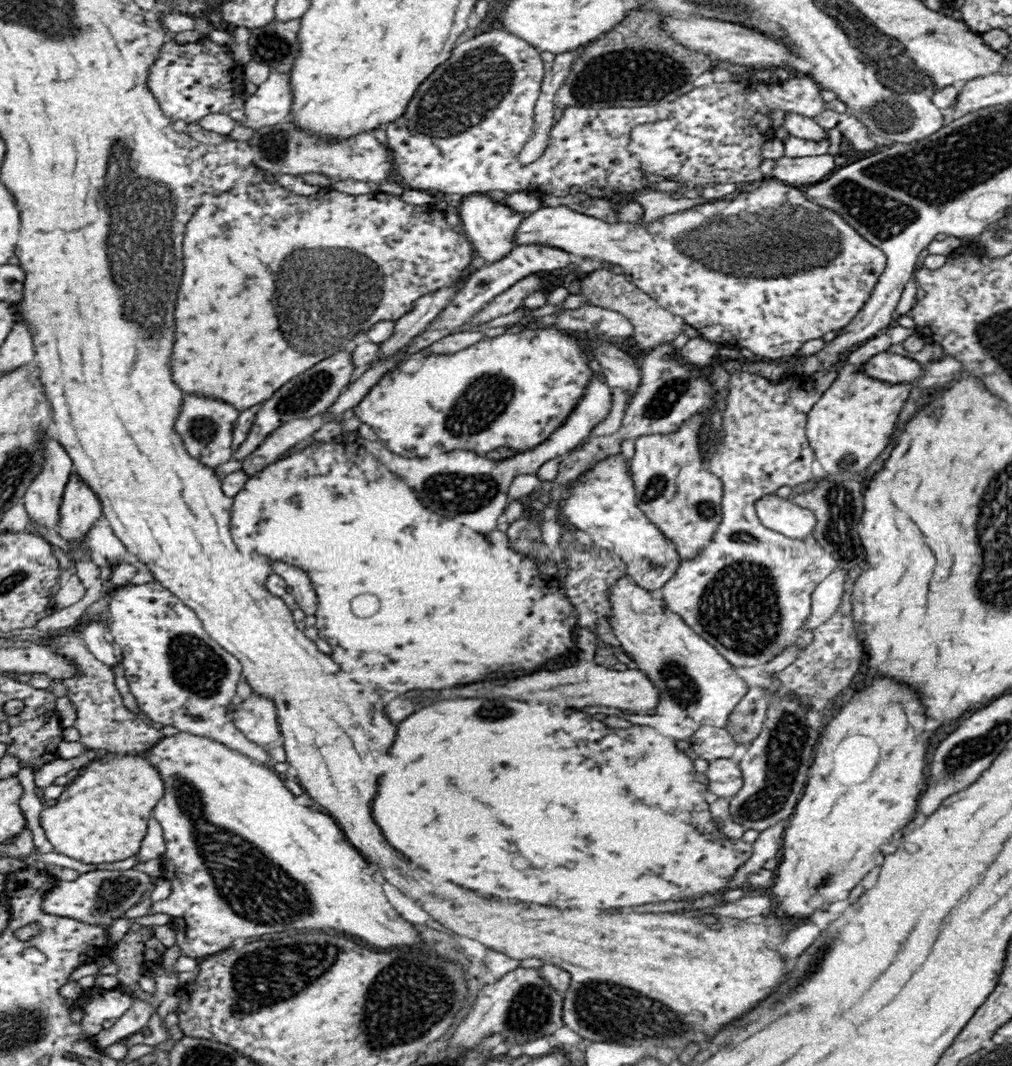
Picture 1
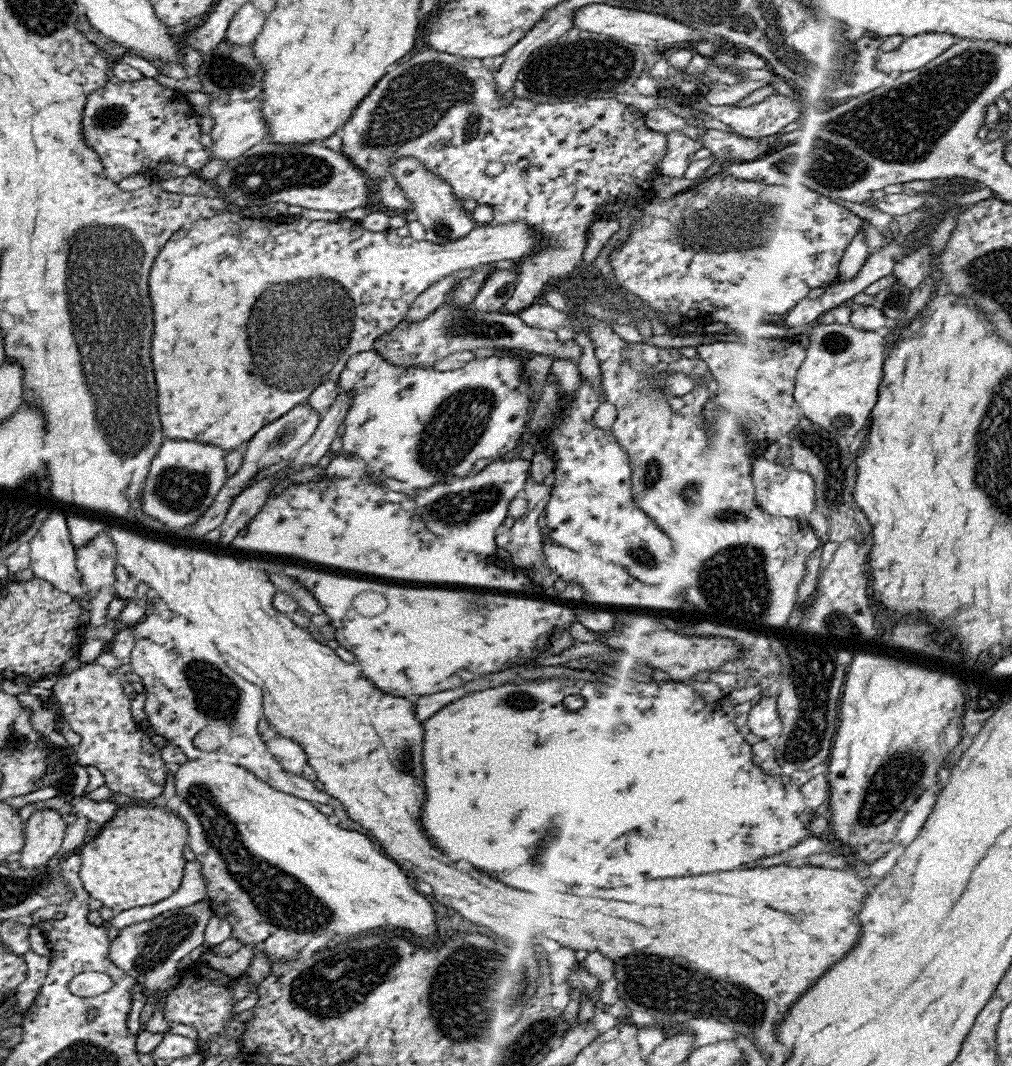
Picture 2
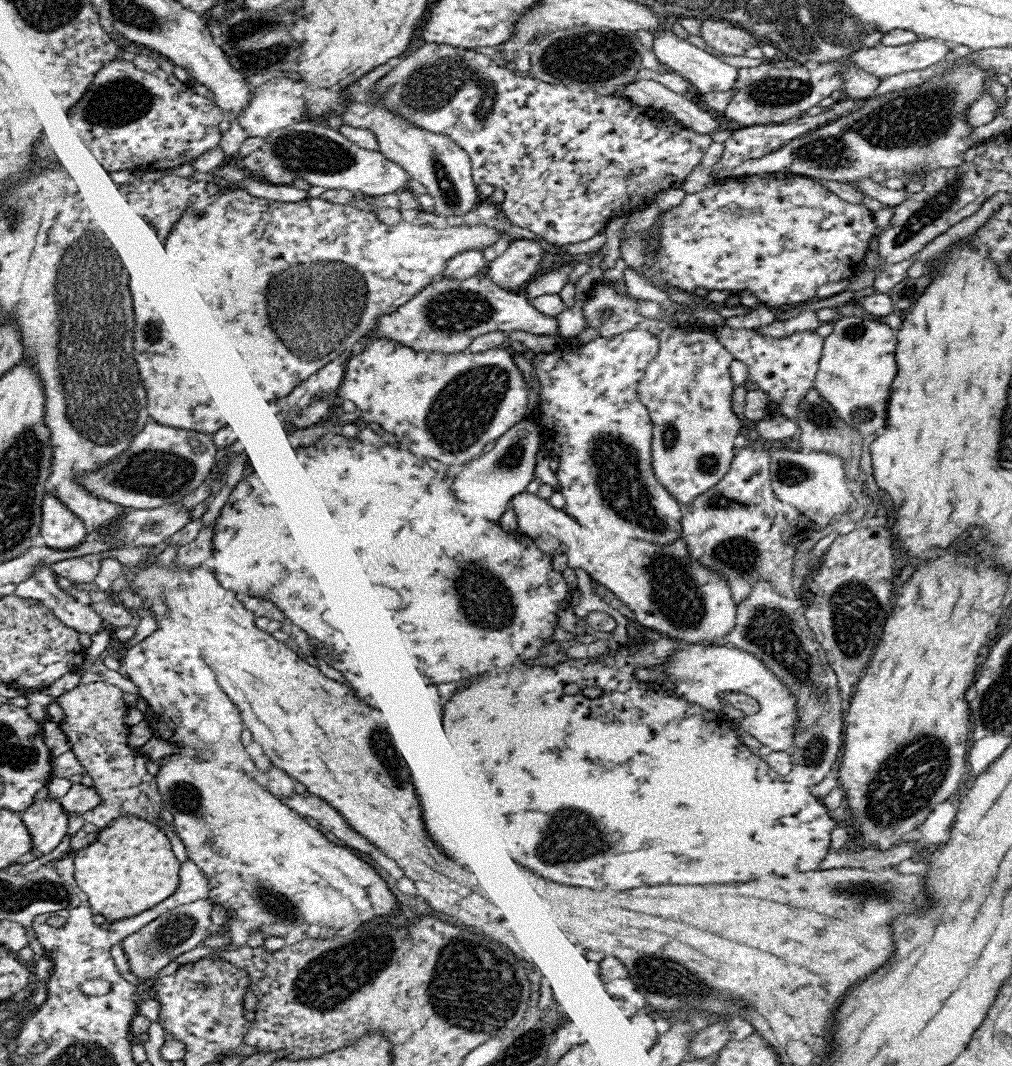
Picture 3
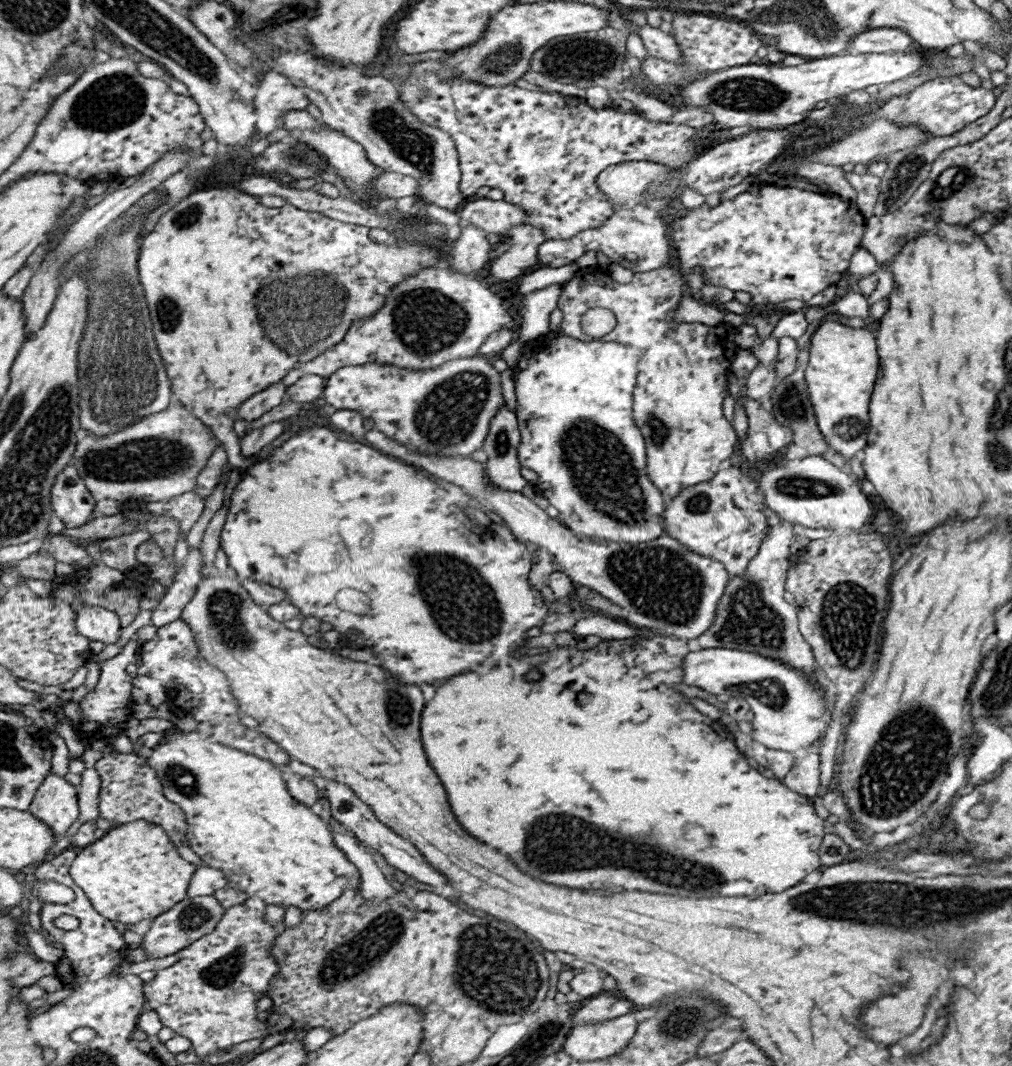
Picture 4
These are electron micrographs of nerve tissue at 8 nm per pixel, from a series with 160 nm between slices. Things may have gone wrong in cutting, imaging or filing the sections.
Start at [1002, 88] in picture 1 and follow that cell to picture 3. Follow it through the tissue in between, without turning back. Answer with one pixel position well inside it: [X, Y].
[918, 55]

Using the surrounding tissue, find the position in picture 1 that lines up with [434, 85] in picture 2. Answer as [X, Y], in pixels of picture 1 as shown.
[488, 73]

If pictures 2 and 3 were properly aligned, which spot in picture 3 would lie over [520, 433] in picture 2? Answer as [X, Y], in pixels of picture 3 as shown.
[535, 412]

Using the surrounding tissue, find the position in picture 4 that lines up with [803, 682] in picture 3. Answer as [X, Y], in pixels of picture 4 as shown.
[796, 686]

